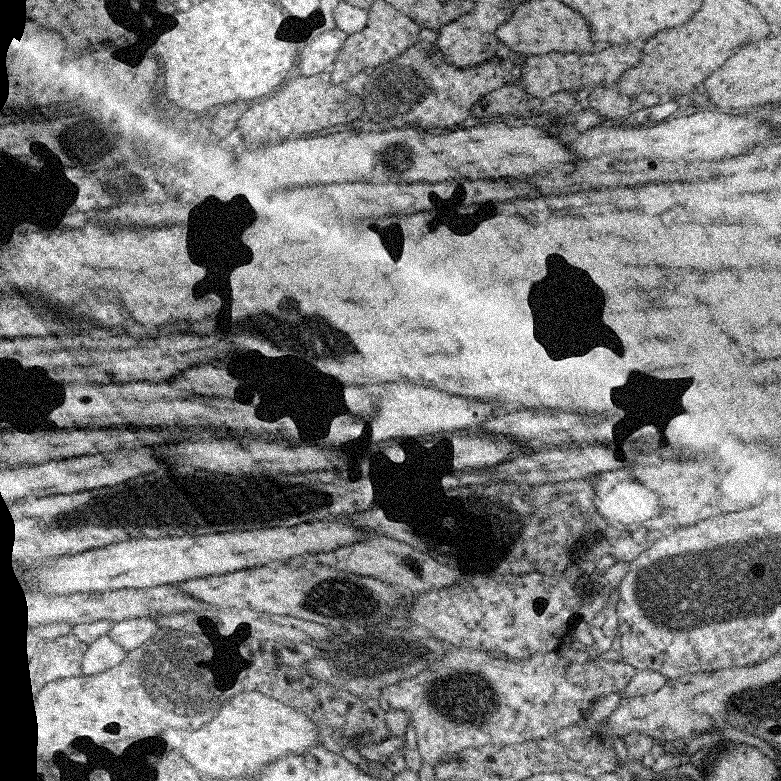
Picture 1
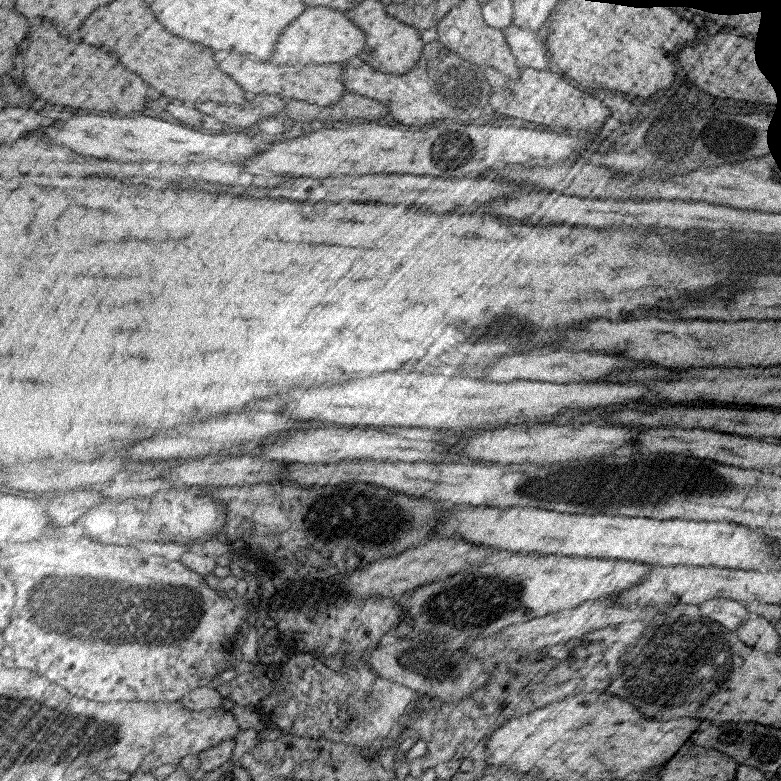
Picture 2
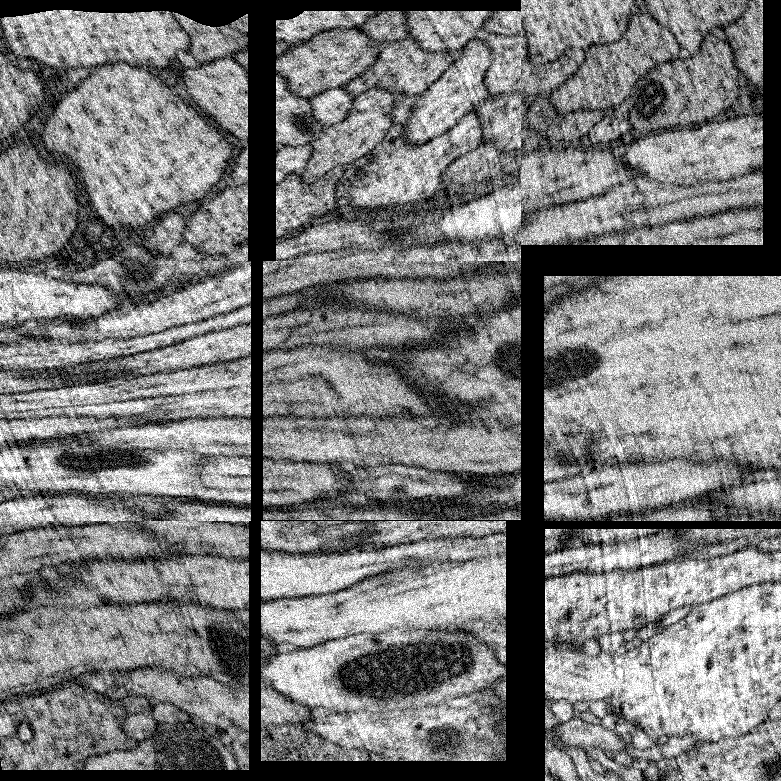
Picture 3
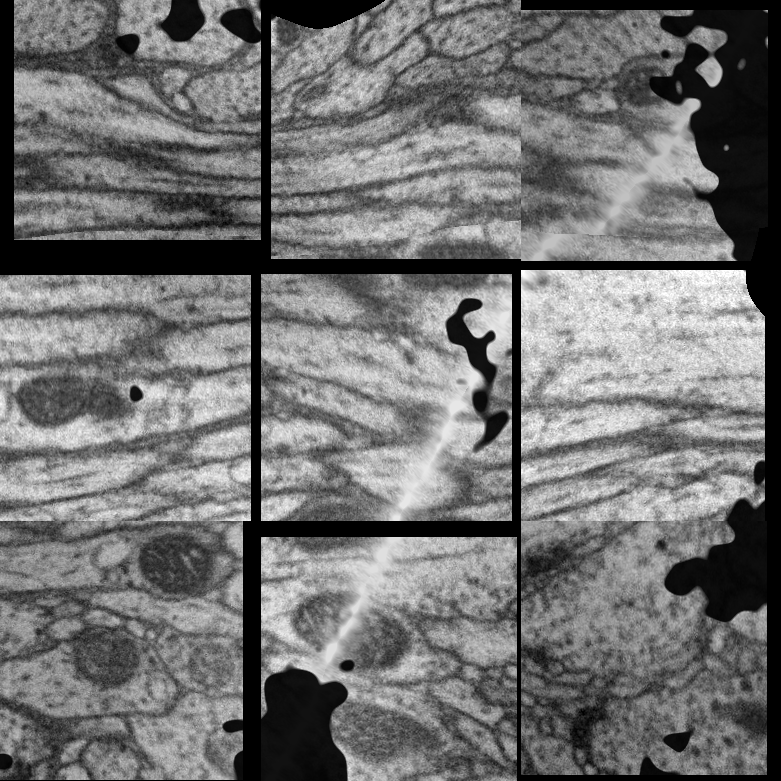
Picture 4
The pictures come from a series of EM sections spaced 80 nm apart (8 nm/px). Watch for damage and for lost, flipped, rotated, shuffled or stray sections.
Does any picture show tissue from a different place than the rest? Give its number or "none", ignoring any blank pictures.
none

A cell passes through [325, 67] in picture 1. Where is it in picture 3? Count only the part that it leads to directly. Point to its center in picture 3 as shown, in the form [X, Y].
[291, 160]

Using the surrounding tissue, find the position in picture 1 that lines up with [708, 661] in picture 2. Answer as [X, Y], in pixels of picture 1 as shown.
[160, 676]

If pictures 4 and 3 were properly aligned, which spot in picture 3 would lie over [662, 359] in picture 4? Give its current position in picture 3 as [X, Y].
[775, 399]

